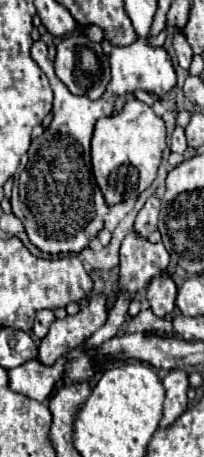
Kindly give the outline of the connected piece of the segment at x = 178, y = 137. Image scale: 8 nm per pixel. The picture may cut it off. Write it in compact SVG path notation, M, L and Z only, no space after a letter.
M175 127L175 131L173 131L173 135L171 135L171 151L175 151L175 153L183 153L185 149L187 149L187 141L185 141L185 133L183 133L183 127Z

